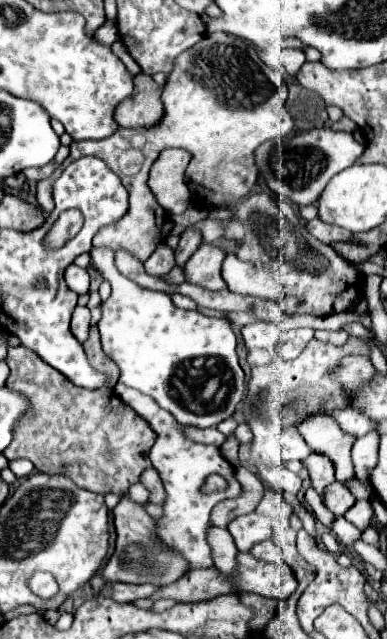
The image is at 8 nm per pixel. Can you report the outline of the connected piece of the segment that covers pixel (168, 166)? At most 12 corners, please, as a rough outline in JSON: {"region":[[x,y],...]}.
{"region":[[168,148],[148,186],[171,216],[190,204],[184,180],[190,154]]}

